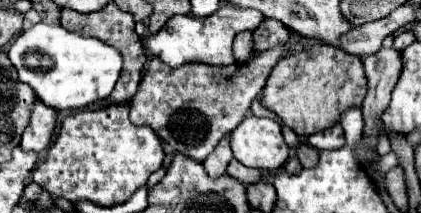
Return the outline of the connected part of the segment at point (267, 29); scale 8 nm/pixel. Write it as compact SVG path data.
M264 18L262 24L252 32L252 36L254 36L254 52L260 54L274 46L286 44L290 40L290 30L282 22Z

